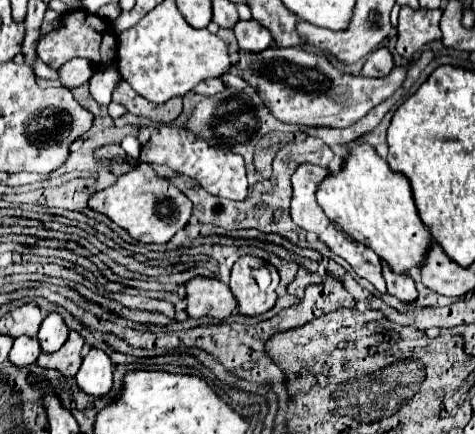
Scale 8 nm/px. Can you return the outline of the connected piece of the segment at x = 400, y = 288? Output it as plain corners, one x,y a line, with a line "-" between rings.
382,259
382,275
386,279
388,293
396,295
400,301
414,301
418,297
414,279
410,275
394,275
394,271
390,271
390,265
384,259

